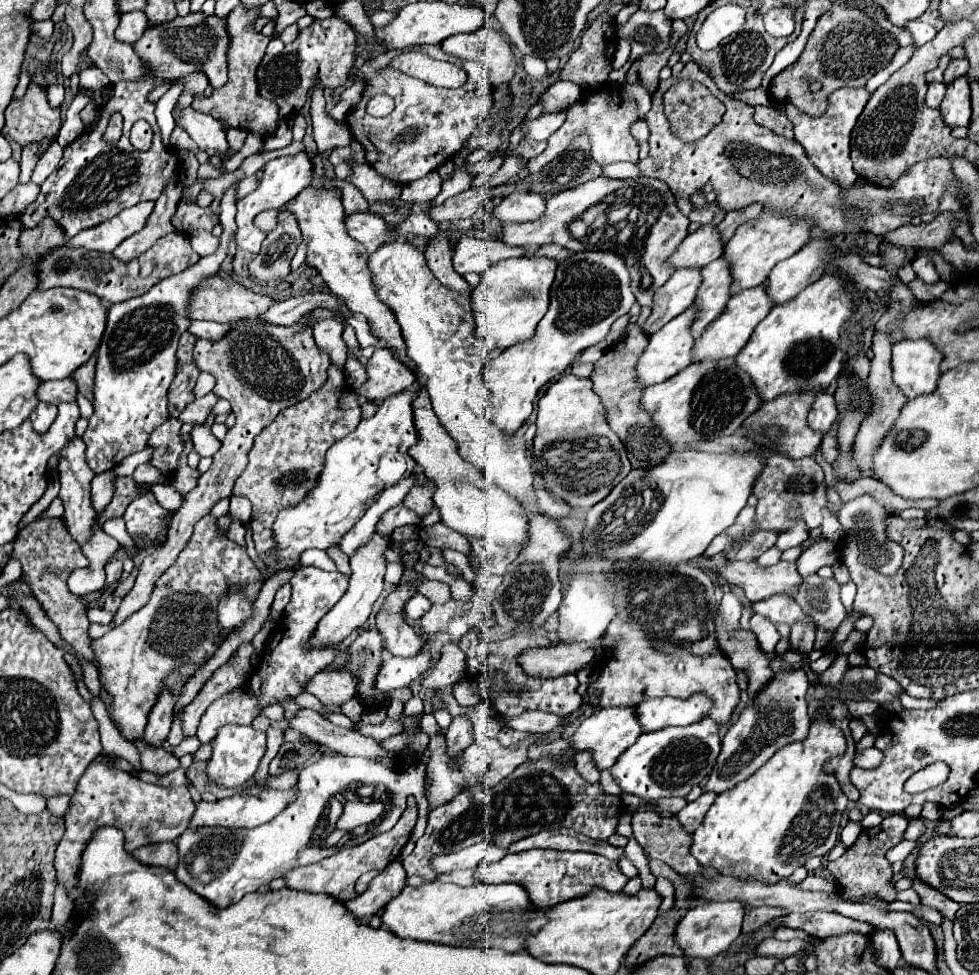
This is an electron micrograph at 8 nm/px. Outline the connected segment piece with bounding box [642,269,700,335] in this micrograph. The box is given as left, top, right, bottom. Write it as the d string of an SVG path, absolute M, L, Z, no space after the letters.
M684 269L674 271L674 275L654 293L652 315L646 319L642 329L648 335L660 331L668 321L684 313L696 297L696 289L700 285L700 271L698 269Z

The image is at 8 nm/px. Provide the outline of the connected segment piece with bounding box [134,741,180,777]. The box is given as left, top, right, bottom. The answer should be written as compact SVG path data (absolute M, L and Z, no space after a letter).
M136 741L134 743L140 751L140 757L142 757L142 769L144 771L150 771L154 775L166 775L170 771L174 771L180 763L176 757L172 757L172 753L164 751L164 749L152 749L148 745L144 745L142 741Z

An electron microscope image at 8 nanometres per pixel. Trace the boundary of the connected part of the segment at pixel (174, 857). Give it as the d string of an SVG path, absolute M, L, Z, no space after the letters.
M164 843L164 845L148 845L140 847L138 851L132 853L132 857L142 863L142 865L152 865L152 867L166 867L170 871L176 869L178 863L178 849L174 843Z

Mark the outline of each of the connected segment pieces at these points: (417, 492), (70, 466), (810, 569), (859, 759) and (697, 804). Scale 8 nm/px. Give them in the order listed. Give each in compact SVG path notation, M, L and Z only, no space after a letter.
M430 483L428 485L414 485L404 497L404 505L408 509L412 509L414 513L418 513L420 517L426 515L434 507L432 489L434 489L434 485L430 485Z
M74 435L60 451L58 451L58 473L60 473L60 493L58 497L64 503L64 523L68 527L68 531L72 533L72 539L78 541L80 545L84 545L90 535L92 535L92 519L94 519L94 509L90 503L90 481L94 479L94 471L88 467L86 463L86 445L82 441L82 437Z
M818 539L800 555L796 565L798 565L798 573L806 577L806 575L814 575L824 565L834 565L838 559L840 559L838 545L826 539Z
M870 747L870 749L864 749L862 753L856 751L854 753L854 765L856 767L874 767L876 763L882 761L882 753L876 749L876 747Z
M704 793L696 801L688 803L682 811L678 811L676 819L680 821L680 825L686 833L694 833L700 827L700 821L704 819L704 813L710 809L714 799L716 799L716 793Z

